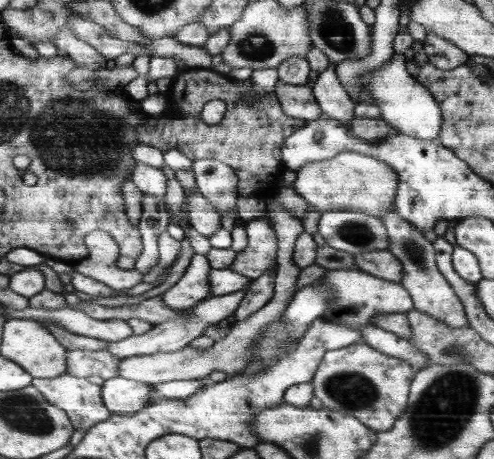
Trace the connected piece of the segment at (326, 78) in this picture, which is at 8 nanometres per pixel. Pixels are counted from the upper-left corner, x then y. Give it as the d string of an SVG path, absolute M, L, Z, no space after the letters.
M329 65L318 75L313 83L312 92L322 112L329 118L347 122L354 117L356 103L341 85L335 71L336 65Z

